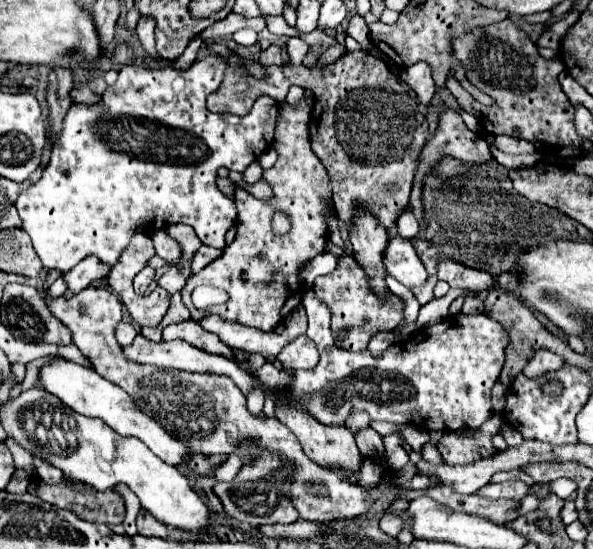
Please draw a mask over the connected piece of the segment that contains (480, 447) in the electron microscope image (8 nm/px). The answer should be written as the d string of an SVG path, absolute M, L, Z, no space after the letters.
M492 415L476 433L476 437L456 437L460 433L444 433L438 441L438 451L448 465L470 465L480 457L494 457L498 449L492 445L492 435L500 429L500 415Z

